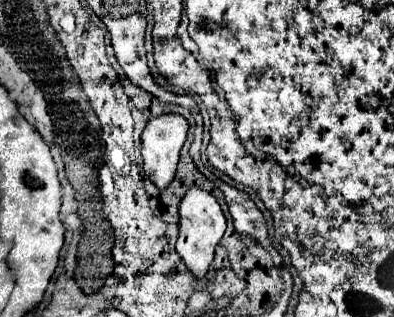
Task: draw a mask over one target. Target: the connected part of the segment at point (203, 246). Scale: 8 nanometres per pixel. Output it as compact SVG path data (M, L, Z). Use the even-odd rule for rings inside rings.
M198 187L188 189L184 199L180 201L180 235L176 241L176 251L198 279L202 279L208 273L208 267L214 259L214 249L220 243L224 231L226 219L220 209L220 203L208 191L202 191Z

